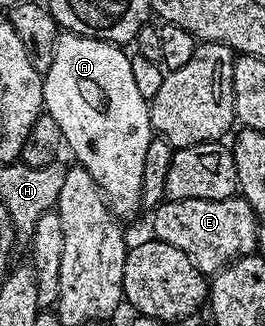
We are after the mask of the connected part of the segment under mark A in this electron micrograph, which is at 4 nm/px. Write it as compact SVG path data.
M60 33L53 52L53 68L43 75L43 105L45 113L53 116L61 127L66 149L71 149L74 161L86 168L97 180L103 198L112 214L126 220L141 210L141 175L145 169L145 151L153 137L149 100L141 96L133 81L133 68L128 51L114 42L102 42L80 34Z

